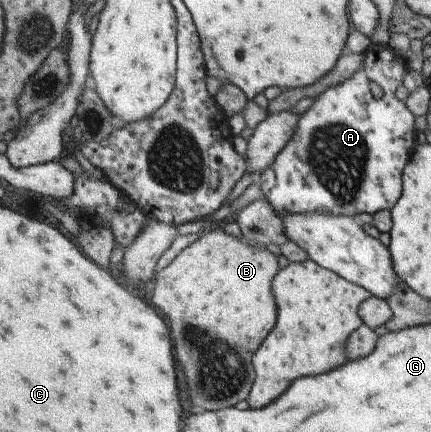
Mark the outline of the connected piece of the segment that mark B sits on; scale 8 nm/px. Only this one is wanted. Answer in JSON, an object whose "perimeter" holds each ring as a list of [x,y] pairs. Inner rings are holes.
{"perimeter":[[[218,224],[212,225],[212,232],[206,229],[198,242],[185,248],[157,273],[152,302],[166,312],[166,320],[174,328],[178,360],[186,372],[190,398],[196,406],[220,410],[248,398],[256,380],[252,356],[278,320],[272,282],[280,270],[278,257],[270,250],[252,246],[243,236],[230,236]]]}

